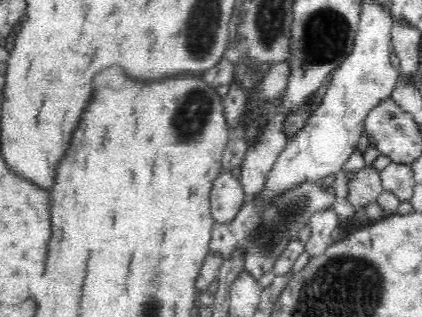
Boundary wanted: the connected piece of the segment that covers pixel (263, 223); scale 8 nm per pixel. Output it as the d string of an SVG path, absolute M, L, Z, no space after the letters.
M306 183L290 192L286 192L280 199L274 200L270 206L265 206L257 198L245 196L244 204L236 218L226 224L214 224L212 239L209 242L210 251L218 251L222 258L226 258L234 247L246 247L244 270L256 279L264 272L270 272L275 260L285 249L290 238L298 237L300 228L308 226L310 216L320 210L332 210L335 200L335 189L324 187L320 183Z

